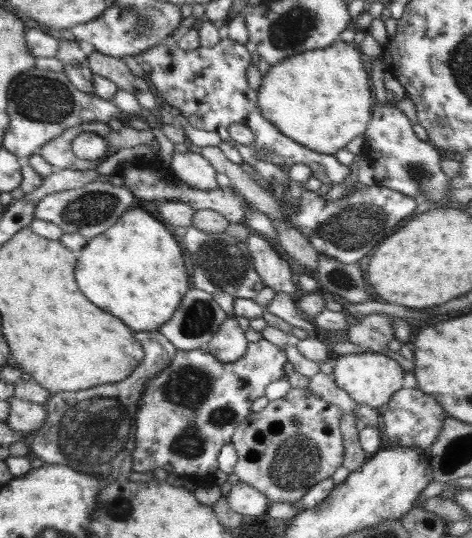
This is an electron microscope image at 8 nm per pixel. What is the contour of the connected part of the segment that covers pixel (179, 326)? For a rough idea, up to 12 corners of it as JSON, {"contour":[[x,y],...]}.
{"contour":[[187,290],[158,332],[178,350],[208,350],[228,315],[210,293]]}

